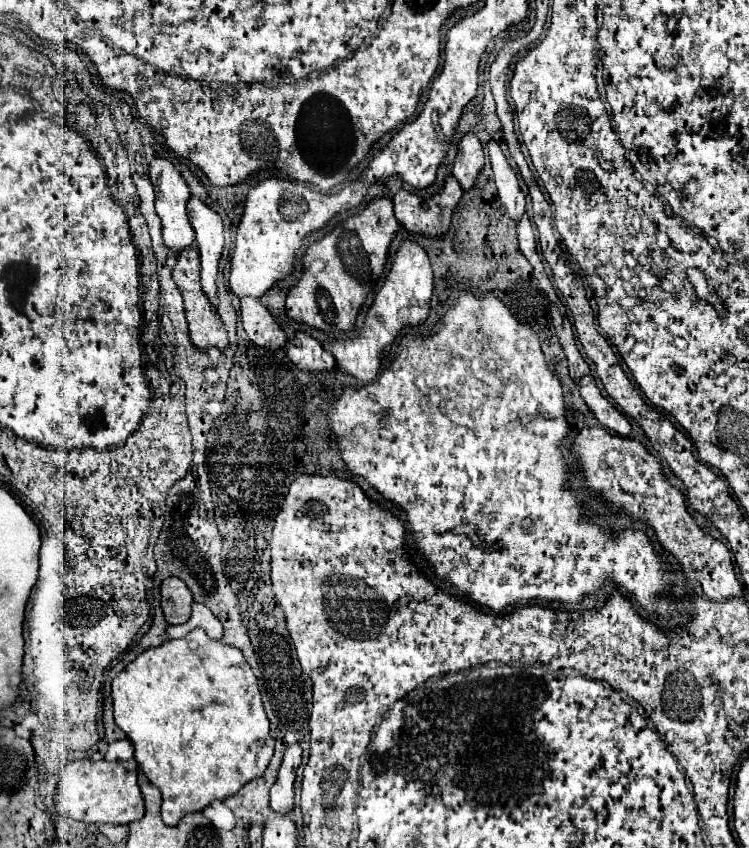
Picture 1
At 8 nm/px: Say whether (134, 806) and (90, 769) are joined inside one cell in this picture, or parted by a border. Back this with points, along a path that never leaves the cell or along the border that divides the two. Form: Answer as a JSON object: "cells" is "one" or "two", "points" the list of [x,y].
{"cells":"one","points":[[124,791]]}

